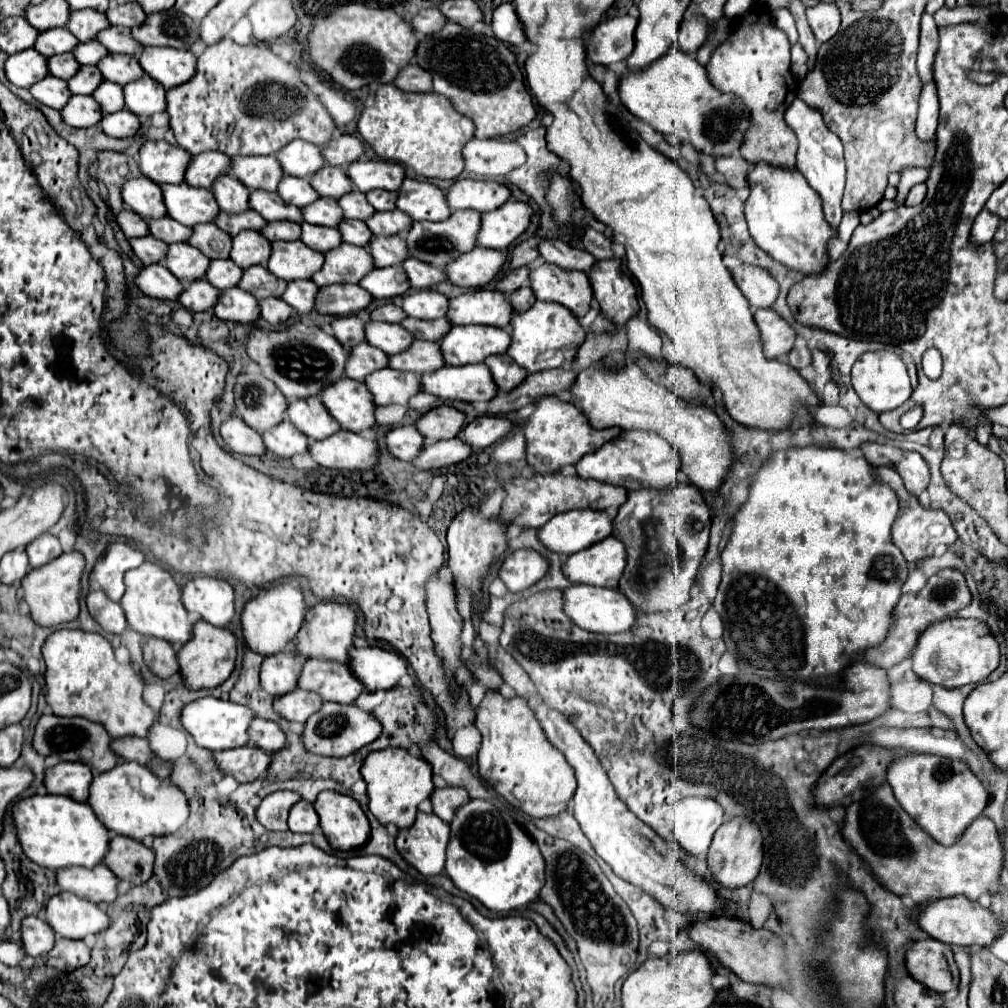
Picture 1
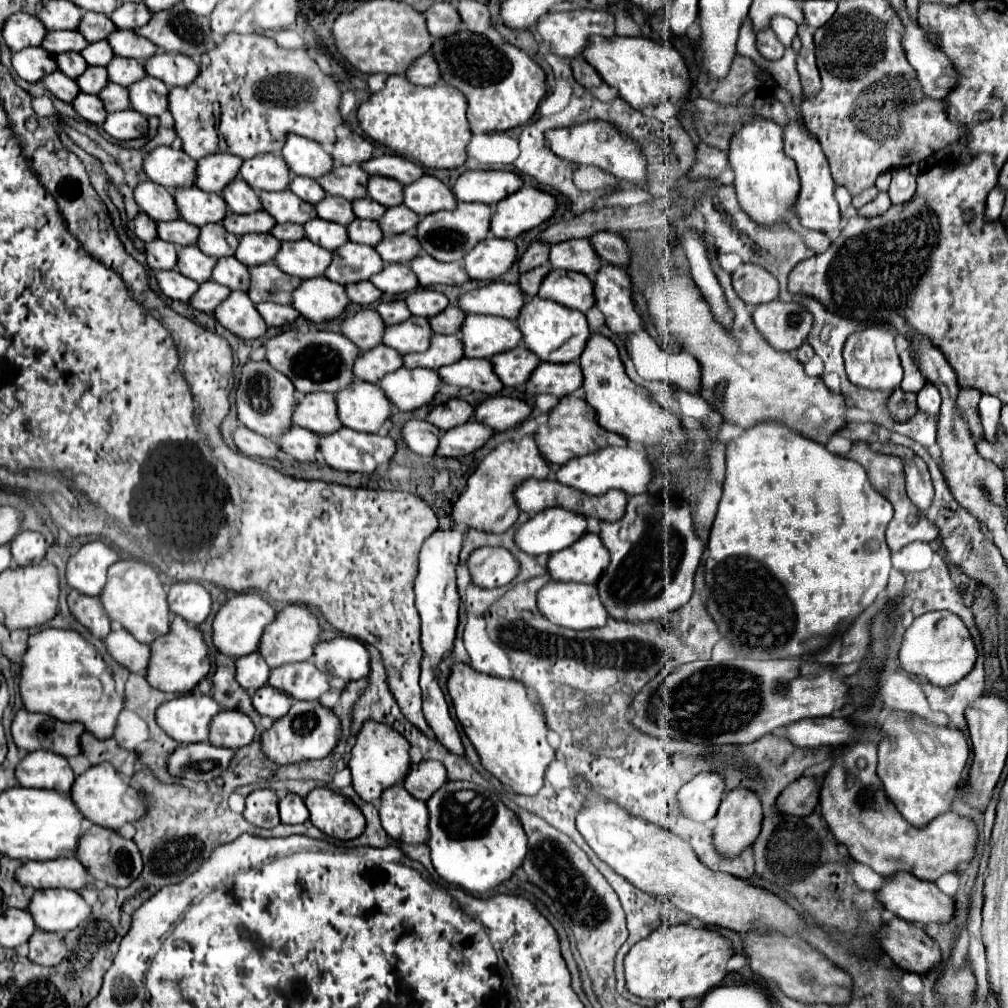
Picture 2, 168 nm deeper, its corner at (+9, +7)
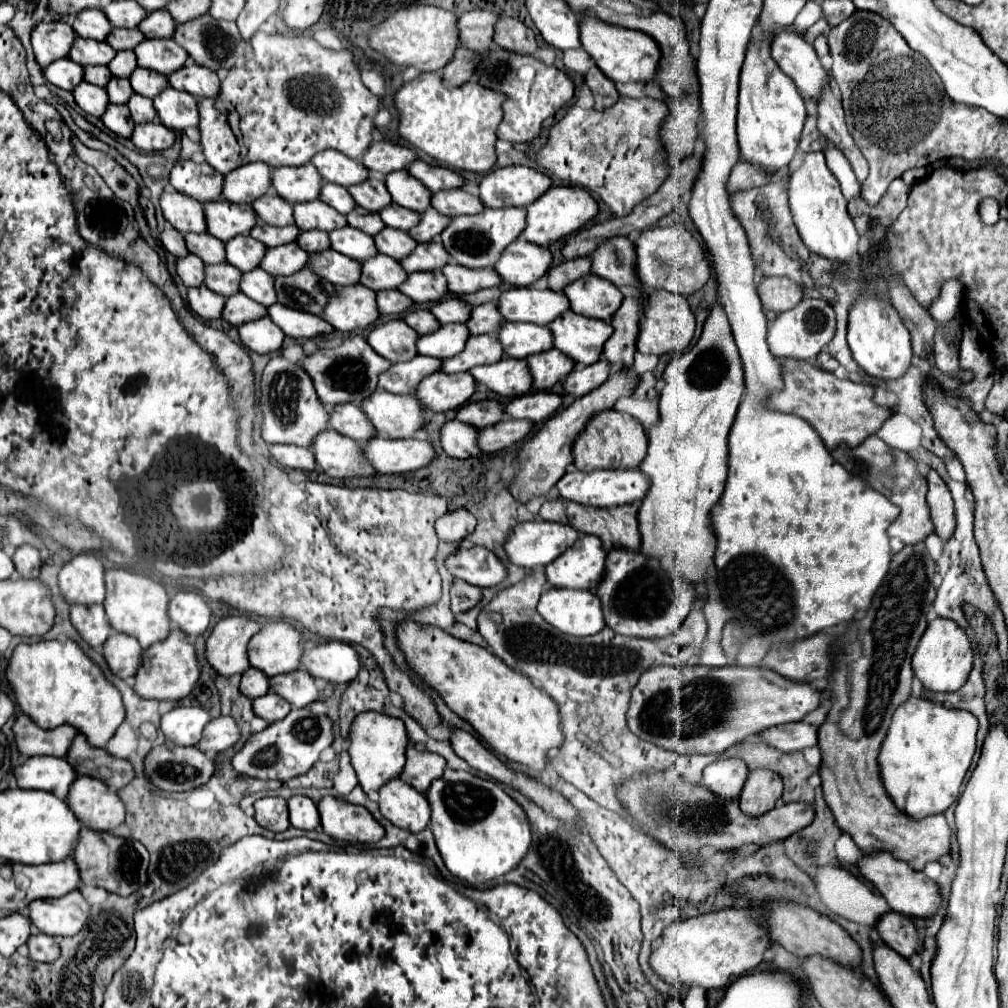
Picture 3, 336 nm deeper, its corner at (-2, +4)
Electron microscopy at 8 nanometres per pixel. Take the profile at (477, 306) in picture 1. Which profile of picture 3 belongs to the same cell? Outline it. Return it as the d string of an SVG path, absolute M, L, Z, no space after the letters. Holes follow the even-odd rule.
M513 287L501 293L497 309L505 321L527 321L535 325L547 325L569 307L563 293L551 293L551 289Z

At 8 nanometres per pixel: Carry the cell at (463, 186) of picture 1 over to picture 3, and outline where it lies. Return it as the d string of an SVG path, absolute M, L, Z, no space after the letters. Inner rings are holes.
M499 167L479 183L485 207L527 207L551 187L551 179L531 167Z

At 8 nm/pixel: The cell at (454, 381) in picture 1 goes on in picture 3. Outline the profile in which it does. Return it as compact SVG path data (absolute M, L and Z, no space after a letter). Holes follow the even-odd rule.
M503 357L497 363L491 365L479 365L473 367L469 371L473 375L473 379L477 383L483 383L485 387L489 387L493 393L501 395L501 397L519 397L525 395L531 389L531 377L527 377L527 363L523 359L511 359L511 357Z

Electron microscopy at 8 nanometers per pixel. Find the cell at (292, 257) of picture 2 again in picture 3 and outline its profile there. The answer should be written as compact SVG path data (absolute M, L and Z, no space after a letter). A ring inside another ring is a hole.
M333 249L315 253L315 255L325 257L325 263L317 265L313 261L313 255L309 255L307 267L313 269L317 273L317 277L321 277L321 279L325 279L325 281L329 281L329 283L333 283L337 287L359 283L359 261L355 261L355 259L347 257L347 255L335 253ZM327 261L329 261L329 265L327 265Z

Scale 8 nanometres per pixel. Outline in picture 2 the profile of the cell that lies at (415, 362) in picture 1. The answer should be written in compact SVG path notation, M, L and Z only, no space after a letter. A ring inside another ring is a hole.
M436 334L426 352L406 354L404 356L404 366L406 368L432 368L432 370L438 370L440 366L458 362L462 356L464 356L464 346L460 346L458 336Z

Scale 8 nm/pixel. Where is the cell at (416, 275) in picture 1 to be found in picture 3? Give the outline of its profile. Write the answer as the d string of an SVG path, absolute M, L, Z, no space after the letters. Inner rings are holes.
M447 263L441 273L447 279L447 289L453 295L467 295L467 293L475 293L479 289L485 287L495 287L501 285L499 275L491 269L469 269L469 267L461 267L457 263Z

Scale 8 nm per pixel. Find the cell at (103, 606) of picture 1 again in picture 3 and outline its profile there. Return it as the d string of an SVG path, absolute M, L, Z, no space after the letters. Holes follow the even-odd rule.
M73 605L71 623L91 647L103 645L111 635L111 625L107 621L103 605Z

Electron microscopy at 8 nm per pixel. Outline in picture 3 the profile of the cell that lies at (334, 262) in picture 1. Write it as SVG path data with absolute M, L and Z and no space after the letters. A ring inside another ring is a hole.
M377 253L375 257L369 257L361 263L361 285L383 291L383 289L397 289L399 283L407 279L405 269L399 265L397 259L387 257L383 253Z

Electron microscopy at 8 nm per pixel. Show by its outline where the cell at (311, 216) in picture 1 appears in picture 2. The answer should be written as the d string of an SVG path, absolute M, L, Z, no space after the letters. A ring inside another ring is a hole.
M326 196L324 202L318 202L314 208L322 220L338 222L342 226L348 226L348 222L356 218L356 214L352 214L352 202L338 196Z

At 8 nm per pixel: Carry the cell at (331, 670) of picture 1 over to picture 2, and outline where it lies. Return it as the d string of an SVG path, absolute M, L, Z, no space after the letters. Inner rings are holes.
M312 662L284 664L270 672L268 684L280 692L292 694L296 700L318 700L320 694L328 692L328 674L320 672Z

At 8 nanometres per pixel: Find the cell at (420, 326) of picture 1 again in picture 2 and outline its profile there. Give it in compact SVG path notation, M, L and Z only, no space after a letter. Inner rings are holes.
M448 306L444 312L430 318L430 326L438 334L458 334L460 322L464 322L464 318L466 316L462 310L458 310L458 306Z

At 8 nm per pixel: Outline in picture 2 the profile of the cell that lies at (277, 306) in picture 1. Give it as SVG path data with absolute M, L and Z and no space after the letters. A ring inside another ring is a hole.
M262 302L262 304L256 304L256 310L260 312L260 316L264 318L264 322L268 326L286 326L286 324L292 324L298 320L300 312L292 306L282 306L282 304L274 304L274 302Z

